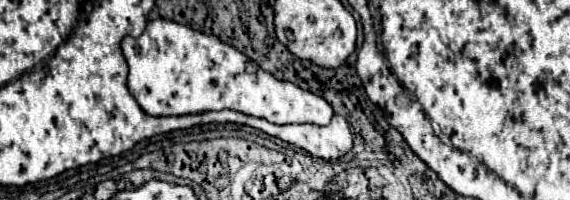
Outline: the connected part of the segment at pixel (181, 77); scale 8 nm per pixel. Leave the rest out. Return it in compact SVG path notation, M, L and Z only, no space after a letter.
M151 20L147 22L145 32L141 38L131 38L125 36L121 42L123 56L129 64L129 92L137 100L137 104L151 116L183 116L183 114L193 114L193 112L207 112L207 110L223 110L231 108L249 116L261 116L273 124L319 124L325 126L333 118L333 108L329 102L325 102L321 96L303 90L287 80L277 80L271 72L259 70L259 74L247 74L245 72L245 62L247 56L239 52L237 48L229 46L227 42L219 40L213 34L203 34L197 32L189 26L177 24L173 20Z

